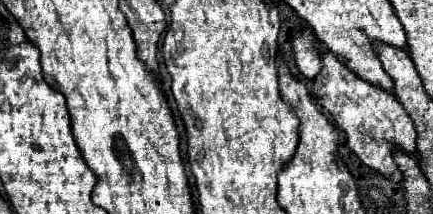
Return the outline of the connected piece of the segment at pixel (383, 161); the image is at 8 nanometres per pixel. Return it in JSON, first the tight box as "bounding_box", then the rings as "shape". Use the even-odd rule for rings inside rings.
{"bounding_box":[312,42,416,182],"shape":[[[322,42],[318,46],[318,54],[322,58],[322,72],[312,80],[312,92],[318,104],[328,110],[334,122],[346,132],[348,146],[362,160],[362,164],[378,170],[380,174],[390,176],[394,182],[400,182],[402,174],[392,158],[392,148],[398,146],[408,154],[416,154],[416,130],[412,120],[408,120],[404,108],[390,92],[368,80],[362,80],[348,66],[344,66],[344,62],[336,58],[336,54],[326,50]]]}

